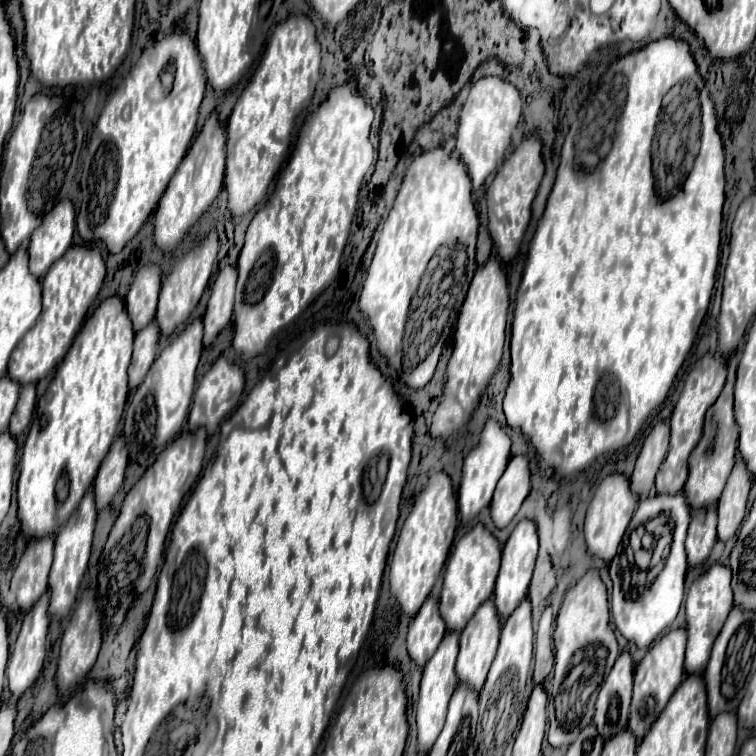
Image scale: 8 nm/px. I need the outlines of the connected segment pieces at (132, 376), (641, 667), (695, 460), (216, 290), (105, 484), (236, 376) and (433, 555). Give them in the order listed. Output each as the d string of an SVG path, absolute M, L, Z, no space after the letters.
M147 324L141 332L135 334L133 342L133 358L129 366L129 388L131 392L143 382L147 370L151 368L157 356L157 342L159 342L159 328L157 324Z
M677 628L667 632L661 640L657 640L649 652L643 656L643 660L635 668L635 682L633 682L633 700L631 700L631 712L629 712L629 730L641 740L651 724L657 720L665 704L669 702L675 688L681 684L681 678L685 676L683 668L683 656L685 656L685 642L687 642L687 630Z
M727 380L719 400L711 406L705 418L705 430L703 438L699 440L697 448L693 450L689 458L689 480L685 484L685 494L691 504L691 508L705 508L705 504L717 504L725 480L735 464L735 452L737 452L737 424L733 418L733 380Z
M223 266L211 286L211 296L203 314L203 326L205 336L203 342L211 344L215 336L229 324L233 314L233 292L237 282L237 270L235 266Z
M117 436L113 448L109 448L109 456L105 456L105 460L101 462L101 472L97 472L97 480L93 484L97 508L107 506L121 488L127 462L129 462L129 454L125 452L125 440Z
M217 358L215 364L209 368L209 372L201 378L201 382L195 388L193 404L189 412L189 430L195 432L199 426L205 426L207 432L215 432L219 428L219 422L239 404L243 386L245 386L243 370L235 362L229 362L227 358Z
M445 472L429 476L429 482L415 498L413 508L401 528L399 542L393 552L393 562L389 568L389 582L391 582L391 596L397 600L401 610L409 616L425 602L427 594L431 592L449 552L457 528L457 500L451 486L451 480Z

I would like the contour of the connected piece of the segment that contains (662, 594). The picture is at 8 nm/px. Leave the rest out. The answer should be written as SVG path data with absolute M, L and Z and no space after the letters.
M656 494L655 498L661 502L661 510L669 512L675 529L673 530L673 542L666 564L659 576L651 582L651 586L647 590L643 590L643 594L637 596L637 600L625 600L625 594L621 588L622 571L620 569L620 553L616 554L609 564L609 575L613 583L613 590L610 595L610 611L615 622L615 628L631 642L637 644L637 648L649 648L663 632L665 628L669 628L669 624L675 620L683 596L685 596L685 572L687 572L687 556L685 556L685 532L687 532L687 524L689 524L689 504L685 500L684 494L661 495Z

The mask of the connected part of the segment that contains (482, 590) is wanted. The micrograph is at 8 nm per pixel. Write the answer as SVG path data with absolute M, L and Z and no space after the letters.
M483 524L473 526L451 548L445 566L445 576L443 576L443 590L441 590L441 616L445 618L449 630L461 630L469 622L477 606L491 596L499 562L501 562L501 544Z

